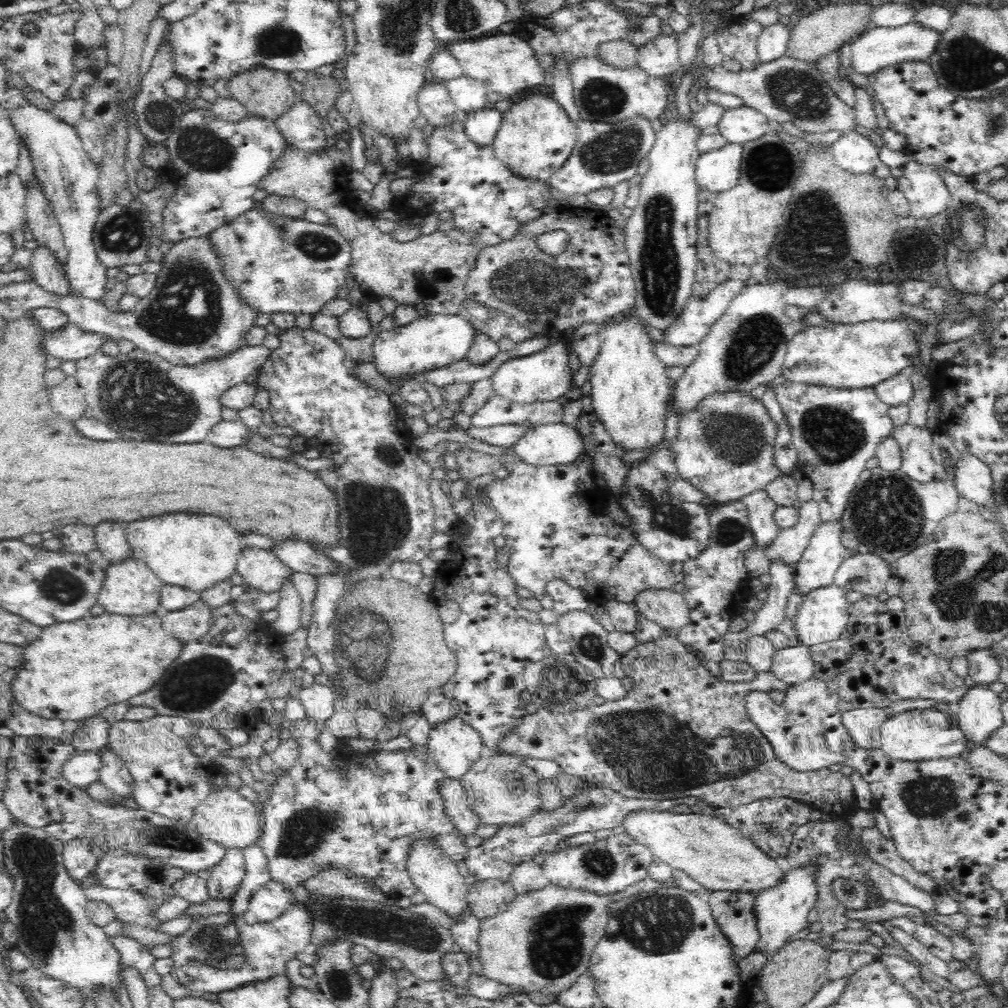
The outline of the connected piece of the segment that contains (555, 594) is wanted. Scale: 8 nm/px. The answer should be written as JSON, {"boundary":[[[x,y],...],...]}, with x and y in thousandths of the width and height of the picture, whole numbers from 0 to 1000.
{"boundary":[[[548,575],[541,587],[550,595],[550,606],[558,611],[567,605],[581,605],[586,599],[584,589],[577,584],[565,582],[560,575]]]}

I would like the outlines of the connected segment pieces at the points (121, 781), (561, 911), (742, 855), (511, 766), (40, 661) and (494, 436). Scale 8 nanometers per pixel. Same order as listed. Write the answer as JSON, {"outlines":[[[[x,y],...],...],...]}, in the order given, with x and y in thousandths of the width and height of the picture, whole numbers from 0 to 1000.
{"outlines":[[[[109,739],[101,741],[98,747],[100,750],[99,776],[113,788],[129,792],[132,774],[130,774],[131,770],[125,756],[115,746],[111,745]]],[[[642,868],[627,880],[609,887],[589,887],[548,877],[538,883],[513,887],[504,902],[477,912],[474,946],[479,966],[496,976],[517,978],[521,984],[554,988],[584,962],[587,944],[595,931],[601,928],[607,895],[631,889],[637,884],[669,879],[667,870],[663,875],[653,875]]],[[[634,804],[621,810],[618,820],[623,829],[643,840],[650,851],[659,853],[668,862],[678,863],[703,885],[744,884],[751,888],[770,879],[779,865],[770,852],[753,842],[748,834],[710,811],[690,806]]],[[[500,747],[481,748],[477,750],[466,764],[458,770],[456,776],[462,789],[464,799],[478,813],[480,818],[498,820],[501,818],[514,818],[521,813],[528,811],[532,804],[539,802],[536,792],[536,771],[532,764],[520,758],[520,751]]],[[[103,607],[99,611],[88,610],[74,617],[56,618],[44,622],[40,631],[34,637],[23,642],[21,659],[17,661],[18,669],[16,669],[14,677],[12,677],[12,689],[15,692],[15,696],[22,699],[24,704],[36,707],[36,709],[42,710],[42,712],[81,715],[83,712],[89,712],[89,710],[98,708],[109,698],[117,698],[117,696],[123,696],[132,690],[137,690],[137,688],[145,688],[155,680],[157,675],[162,674],[167,661],[169,661],[170,657],[173,657],[174,653],[177,653],[182,642],[181,637],[171,631],[168,626],[162,624],[161,612],[161,607],[139,612],[127,612]]],[[[503,421],[480,425],[467,423],[461,429],[470,437],[476,437],[490,442],[507,444],[526,424],[530,423],[525,423],[525,421]]]]}

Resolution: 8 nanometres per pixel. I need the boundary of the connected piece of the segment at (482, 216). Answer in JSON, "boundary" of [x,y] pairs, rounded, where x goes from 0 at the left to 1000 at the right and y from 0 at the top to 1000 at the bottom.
{"boundary":[[[458,118],[447,121],[441,127],[432,128],[426,137],[423,136],[422,142],[426,148],[424,162],[409,162],[413,169],[411,174],[393,178],[385,185],[391,193],[388,208],[397,209],[403,214],[446,209],[449,212],[447,217],[450,219],[450,227],[464,229],[470,239],[476,239],[478,243],[485,245],[508,236],[518,221],[533,217],[544,203],[551,201],[544,188],[546,183],[508,173],[492,156],[488,144],[476,145],[464,137]]]}

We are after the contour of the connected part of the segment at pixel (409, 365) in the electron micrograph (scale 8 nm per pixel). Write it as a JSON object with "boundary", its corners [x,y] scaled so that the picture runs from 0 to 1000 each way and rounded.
{"boundary":[[[458,313],[416,313],[403,323],[392,323],[389,327],[377,329],[370,342],[369,360],[379,372],[391,380],[401,378],[413,370],[431,367],[461,356],[463,348],[468,344],[470,329],[472,326],[468,324],[468,320]]]}

